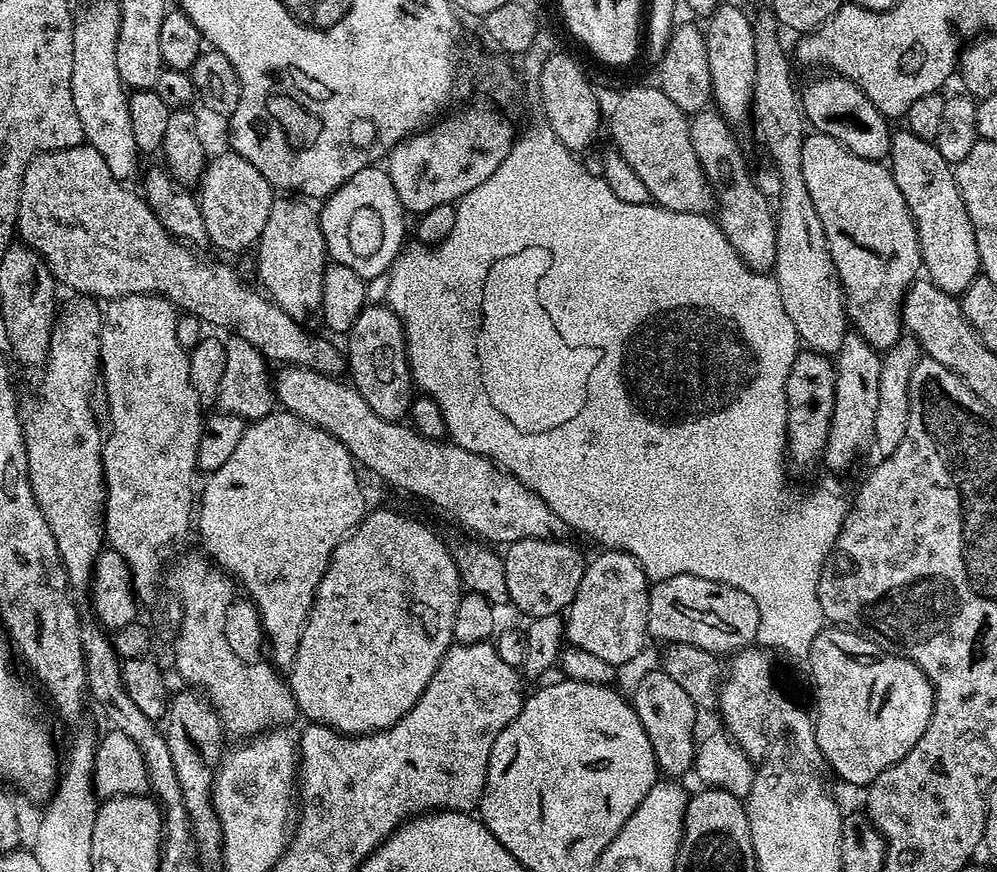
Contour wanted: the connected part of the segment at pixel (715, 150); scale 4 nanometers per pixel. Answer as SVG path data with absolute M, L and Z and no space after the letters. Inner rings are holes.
M716 110L697 112L691 117L688 129L690 142L694 146L694 154L718 197L718 223L722 234L734 246L736 253L746 266L755 272L771 273L776 267L776 218L774 208L768 205L768 196L756 185L752 172L748 169L748 160L732 133L732 128Z

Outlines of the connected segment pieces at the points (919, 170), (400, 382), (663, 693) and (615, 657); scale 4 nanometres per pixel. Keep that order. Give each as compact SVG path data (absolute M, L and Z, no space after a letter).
M893 131L890 171L916 223L920 263L927 279L938 286L938 290L959 297L981 275L980 255L953 165L948 165L947 158L936 147L933 141L918 138L913 132Z
M369 303L358 314L354 326L346 333L347 371L352 371L351 383L366 398L370 410L378 418L403 421L411 413L414 381L408 365L408 347L404 341L404 325L391 308L383 303Z
M662 670L648 672L636 684L636 689L630 692L630 703L638 714L646 734L650 738L650 746L654 746L654 758L657 769L664 772L665 777L680 778L683 772L691 773L696 758L696 716L698 709L690 702L690 694L670 678Z
M600 550L596 557L589 559L574 594L572 604L566 609L564 635L573 648L581 648L590 654L598 654L606 662L623 666L628 664L644 648L648 635L648 590L650 581L642 566L629 552Z

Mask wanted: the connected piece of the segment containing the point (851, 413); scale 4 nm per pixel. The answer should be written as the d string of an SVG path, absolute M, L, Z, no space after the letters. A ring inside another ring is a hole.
M854 330L842 338L842 346L834 358L834 414L826 438L822 464L832 472L844 472L856 460L856 455L874 440L874 418L878 415L878 374L881 353Z

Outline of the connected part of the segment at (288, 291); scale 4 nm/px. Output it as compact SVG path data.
M296 194L277 195L270 206L265 229L262 230L260 239L254 248L257 254L256 268L261 282L264 283L263 291L290 318L301 322L308 322L315 312L317 315L321 311L324 302L324 269L330 260L320 225L320 213L315 207L311 208L308 204L311 203L307 199Z

